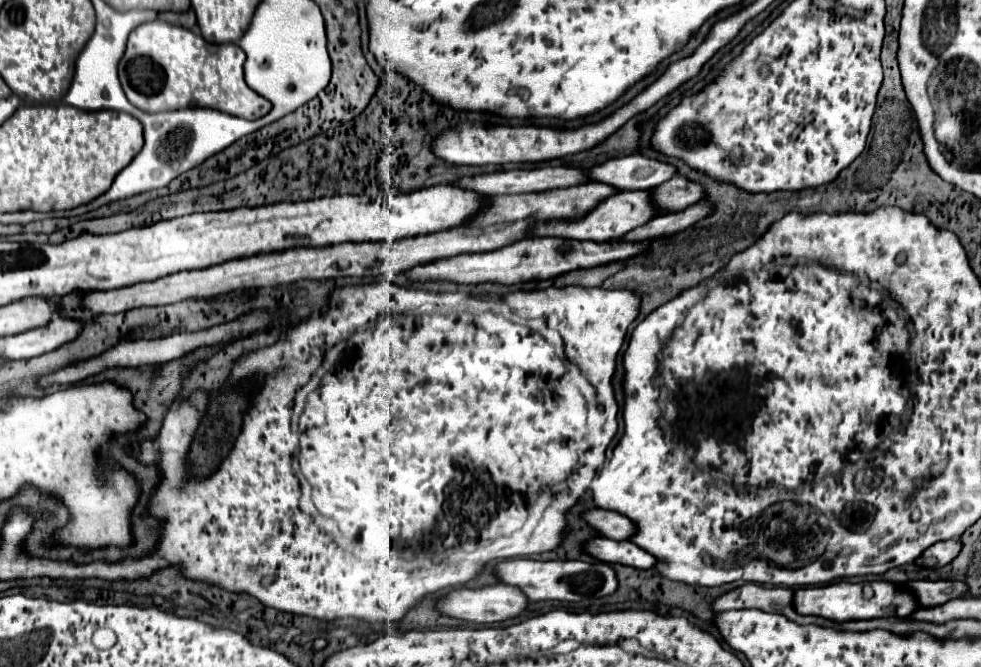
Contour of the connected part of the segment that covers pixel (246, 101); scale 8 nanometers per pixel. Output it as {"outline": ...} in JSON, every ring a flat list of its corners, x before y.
{"outline":[[153,20,137,26,119,62,119,80,127,100,145,112,205,106,257,120,271,110,271,102,253,92,243,80,245,52,237,44,209,44,187,28]]}

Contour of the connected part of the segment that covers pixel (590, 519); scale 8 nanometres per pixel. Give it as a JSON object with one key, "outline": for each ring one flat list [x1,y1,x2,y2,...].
{"outline":[[591,508,591,510,585,510,585,512,581,514,581,518,583,518,591,528,595,528,601,536,605,536,605,538,627,540,627,538,633,536,633,532,635,532,633,522,627,520,625,516,617,514,617,512]]}

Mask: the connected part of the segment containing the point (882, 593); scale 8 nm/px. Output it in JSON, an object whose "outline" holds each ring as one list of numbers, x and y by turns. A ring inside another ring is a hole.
{"outline":[[837,582,817,588,797,588,793,592,793,608,801,616,821,616,825,620,847,622,847,620,873,620,873,618,907,618,911,612,919,608,915,596,897,584,891,582,865,582,865,584,851,584,851,582],[863,586,871,586,873,596,863,598]]}

